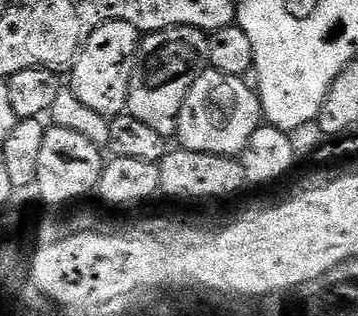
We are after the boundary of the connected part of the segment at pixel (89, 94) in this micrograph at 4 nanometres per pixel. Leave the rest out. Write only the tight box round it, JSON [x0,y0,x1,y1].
[68,21,139,119]

